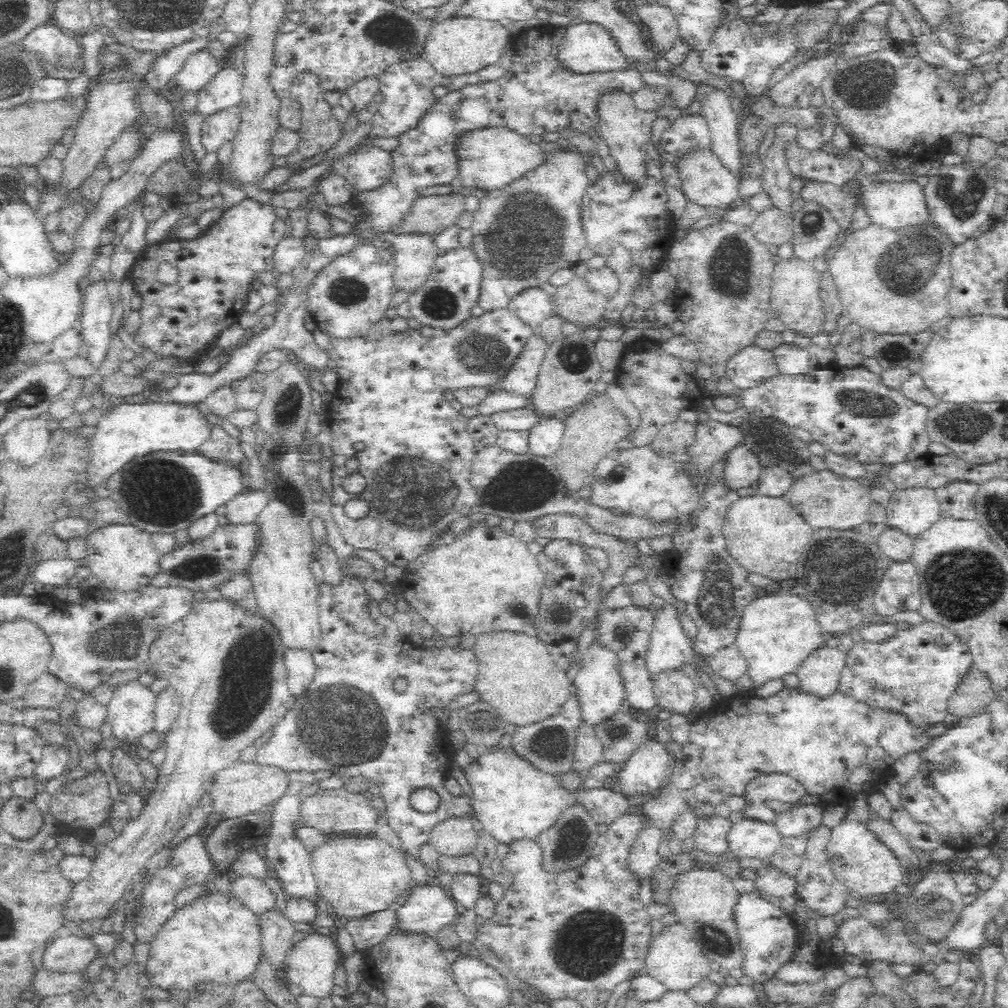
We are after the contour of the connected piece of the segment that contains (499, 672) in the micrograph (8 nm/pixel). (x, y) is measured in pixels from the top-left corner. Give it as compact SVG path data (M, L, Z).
M508 630L478 634L472 649L478 661L475 691L483 701L490 704L491 711L498 710L496 714L500 714L508 725L520 727L552 717L560 711L571 694L565 669L561 669L562 672L558 670L549 650L537 635Z

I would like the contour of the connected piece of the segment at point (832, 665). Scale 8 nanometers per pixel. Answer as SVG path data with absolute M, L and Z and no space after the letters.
M823 644L808 654L794 672L800 683L798 689L810 695L826 697L837 691L840 670L844 668L846 653L840 648Z

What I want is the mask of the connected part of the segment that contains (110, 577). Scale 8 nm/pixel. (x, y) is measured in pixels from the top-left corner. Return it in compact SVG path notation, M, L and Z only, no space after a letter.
M118 522L104 524L87 534L85 540L85 566L90 568L90 574L98 578L101 586L134 590L138 586L148 586L150 578L158 570L158 558L161 554L156 550L151 534L137 526Z

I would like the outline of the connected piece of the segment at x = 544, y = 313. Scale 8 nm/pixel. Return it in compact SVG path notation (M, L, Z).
M539 287L520 291L508 302L507 308L532 328L555 314L550 297Z

